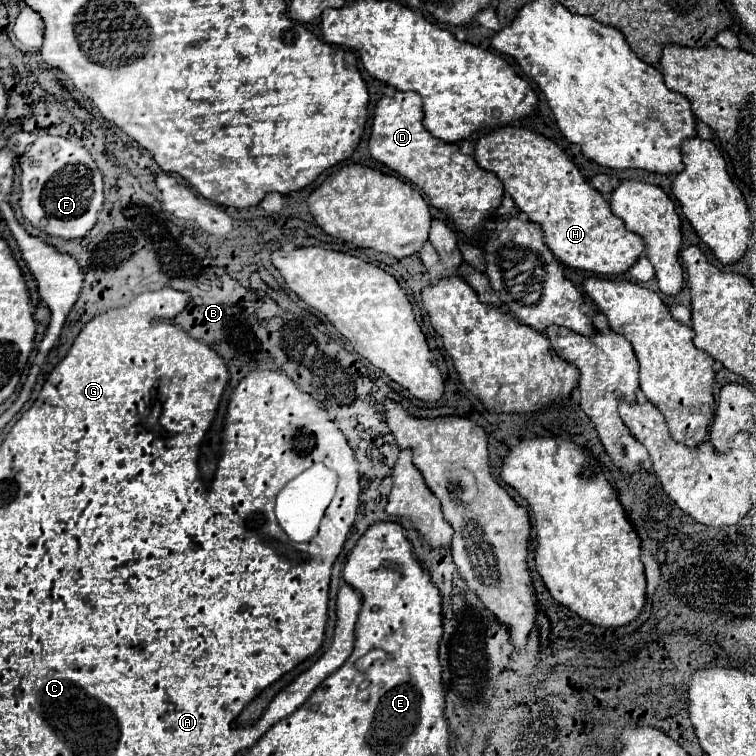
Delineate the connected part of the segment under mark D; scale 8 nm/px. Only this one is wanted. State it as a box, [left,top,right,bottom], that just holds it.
[368,90,504,234]

